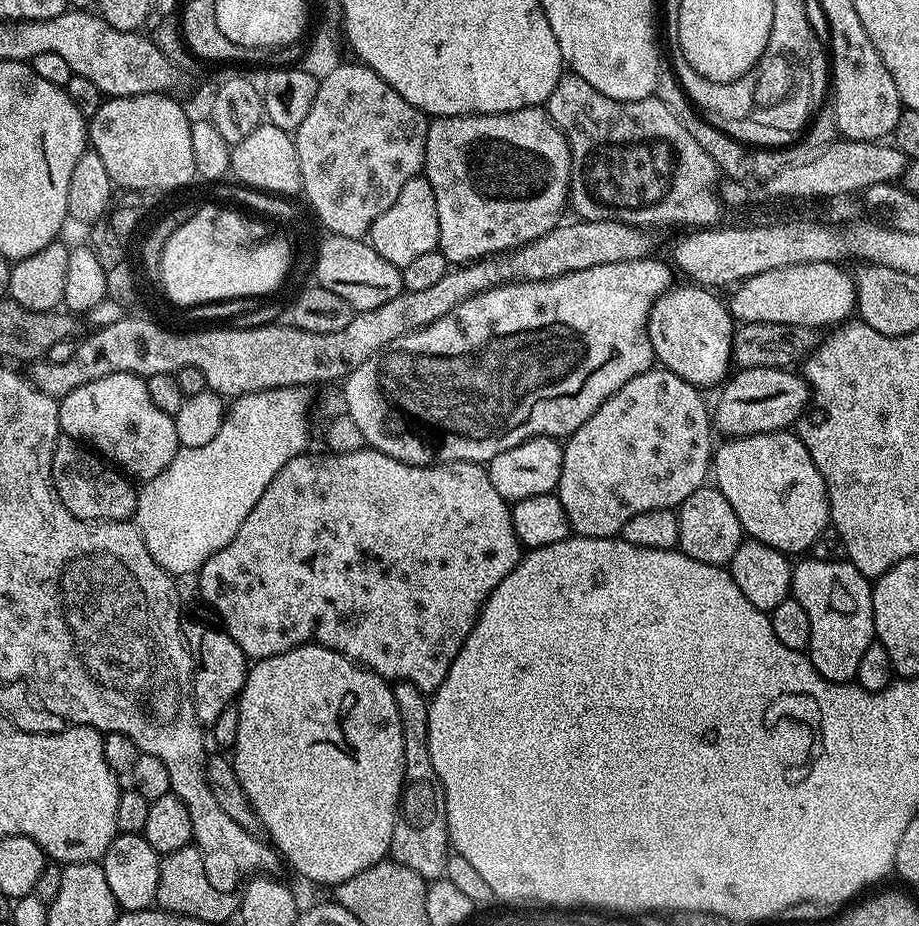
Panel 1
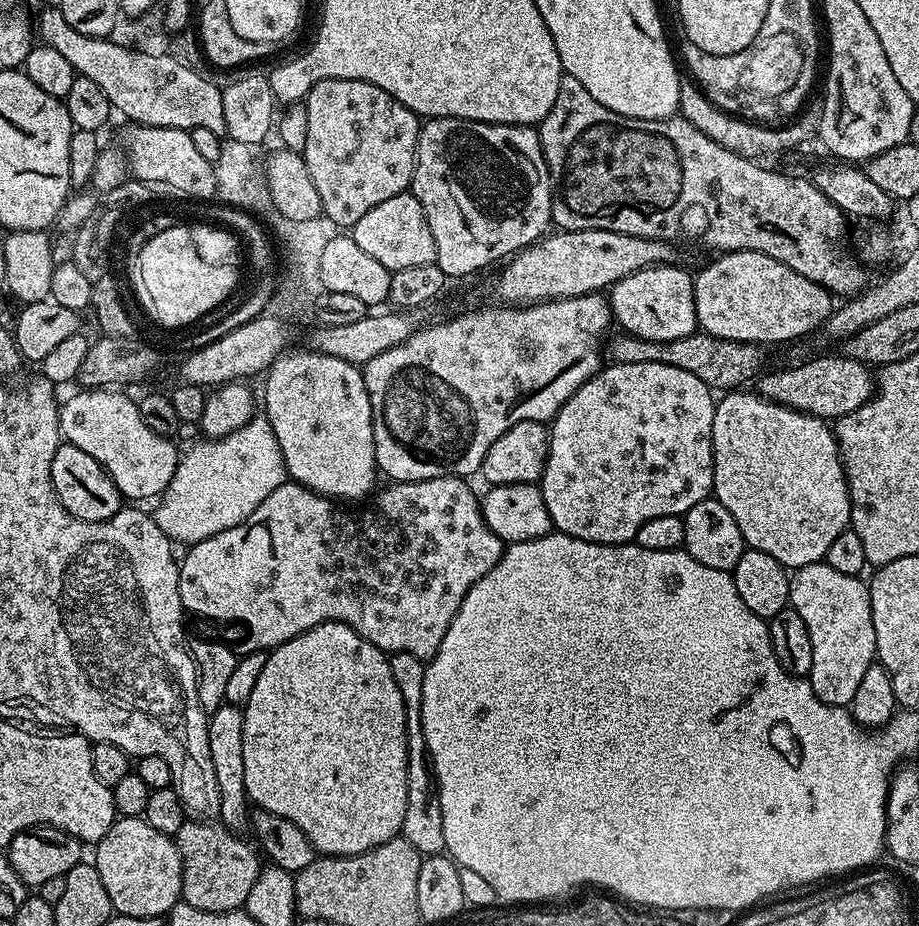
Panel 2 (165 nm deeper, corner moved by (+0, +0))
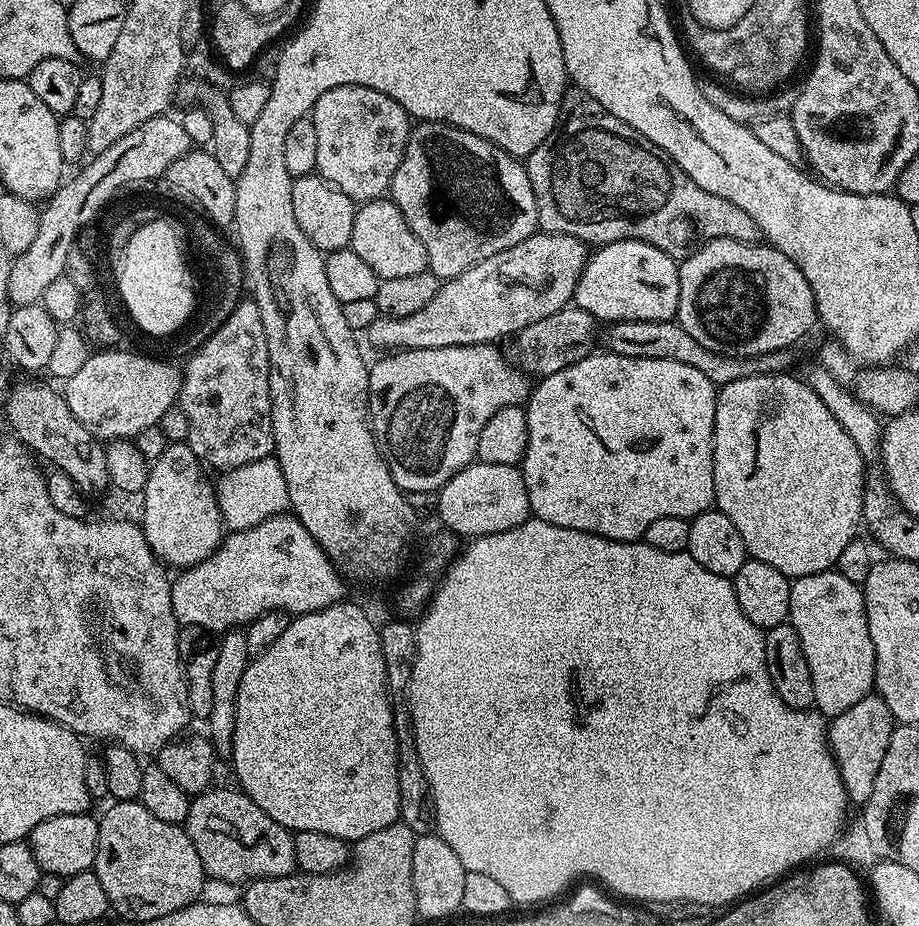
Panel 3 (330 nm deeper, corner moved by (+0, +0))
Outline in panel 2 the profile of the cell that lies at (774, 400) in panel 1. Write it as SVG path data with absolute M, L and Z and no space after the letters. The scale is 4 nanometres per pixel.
M843 354L816 356L805 364L796 364L782 372L767 372L759 377L759 395L776 404L785 404L799 412L819 416L825 422L835 422L841 416L858 410L858 406L865 404L874 395L873 369Z

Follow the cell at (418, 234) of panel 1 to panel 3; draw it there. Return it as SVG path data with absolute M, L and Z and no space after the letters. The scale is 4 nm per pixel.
M390 198L365 200L357 207L350 246L354 254L366 261L370 270L374 270L374 274L378 274L381 280L428 271L426 246L418 242L418 234L410 230L410 222L402 218L402 210L398 210L398 206Z

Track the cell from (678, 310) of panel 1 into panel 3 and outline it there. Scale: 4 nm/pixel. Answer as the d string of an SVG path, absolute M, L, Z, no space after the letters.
M619 240L599 245L589 255L586 266L578 278L574 297L575 307L586 310L598 322L633 320L634 322L662 322L675 317L678 310L678 286L680 266L658 246L650 246L641 240Z

